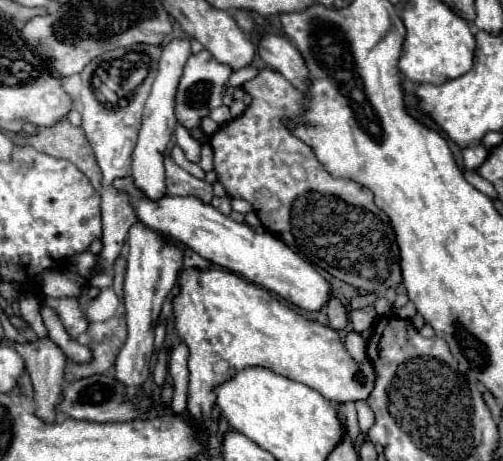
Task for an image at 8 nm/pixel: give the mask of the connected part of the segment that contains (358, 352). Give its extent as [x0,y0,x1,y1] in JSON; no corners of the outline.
[345,333,367,361]

